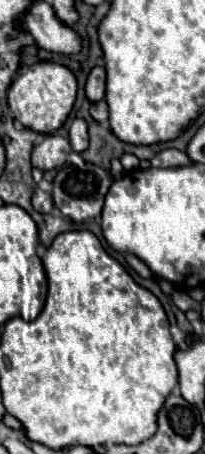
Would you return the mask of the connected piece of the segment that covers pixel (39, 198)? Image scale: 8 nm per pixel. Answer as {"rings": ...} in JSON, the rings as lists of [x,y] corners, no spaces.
{"rings":[[[36,188],[34,196],[32,196],[32,204],[34,204],[34,210],[36,210],[36,212],[42,212],[42,214],[52,212],[52,208],[54,208],[52,196],[50,196],[50,194],[46,194],[46,192],[44,192],[44,190],[40,190],[40,188]]]}

